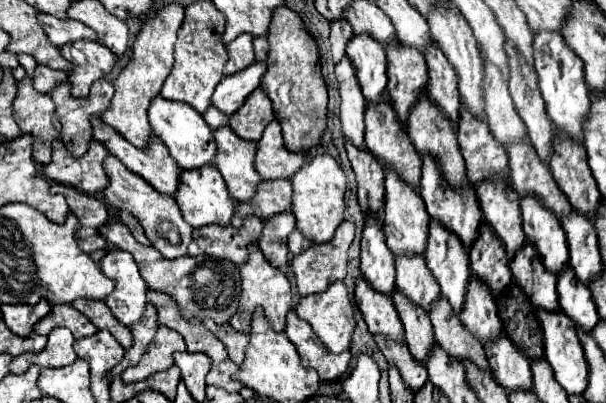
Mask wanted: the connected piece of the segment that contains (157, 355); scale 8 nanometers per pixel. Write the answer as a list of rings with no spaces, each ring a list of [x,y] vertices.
[[[159,326],[155,340],[149,344],[143,360],[139,360],[137,366],[127,368],[121,376],[125,382],[139,382],[155,372],[171,368],[173,366],[173,352],[183,352],[183,350],[185,350],[185,342],[183,342],[181,334],[171,328]]]

